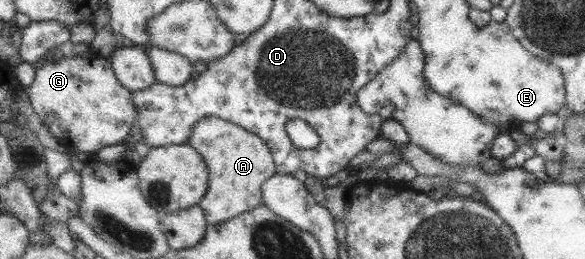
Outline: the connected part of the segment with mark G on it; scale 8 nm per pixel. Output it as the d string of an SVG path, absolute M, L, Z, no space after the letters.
M92 47L87 54L72 56L61 60L48 58L44 66L37 70L34 83L27 88L28 95L36 113L43 123L67 150L98 153L108 146L115 146L130 141L131 128L139 121L136 108L136 97L126 88L117 77L112 61L100 56Z

